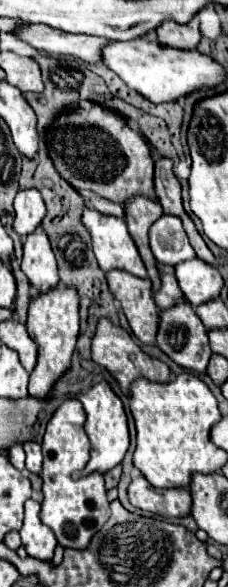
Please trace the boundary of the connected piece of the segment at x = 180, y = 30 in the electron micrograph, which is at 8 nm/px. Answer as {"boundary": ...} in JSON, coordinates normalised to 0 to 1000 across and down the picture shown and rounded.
{"boundary":[[[842,31],[833,41],[763,41],[763,37],[719,37],[693,51],[693,72],[702,78],[754,78],[781,85],[842,85],[877,72],[877,51],[868,51],[868,31]]]}

